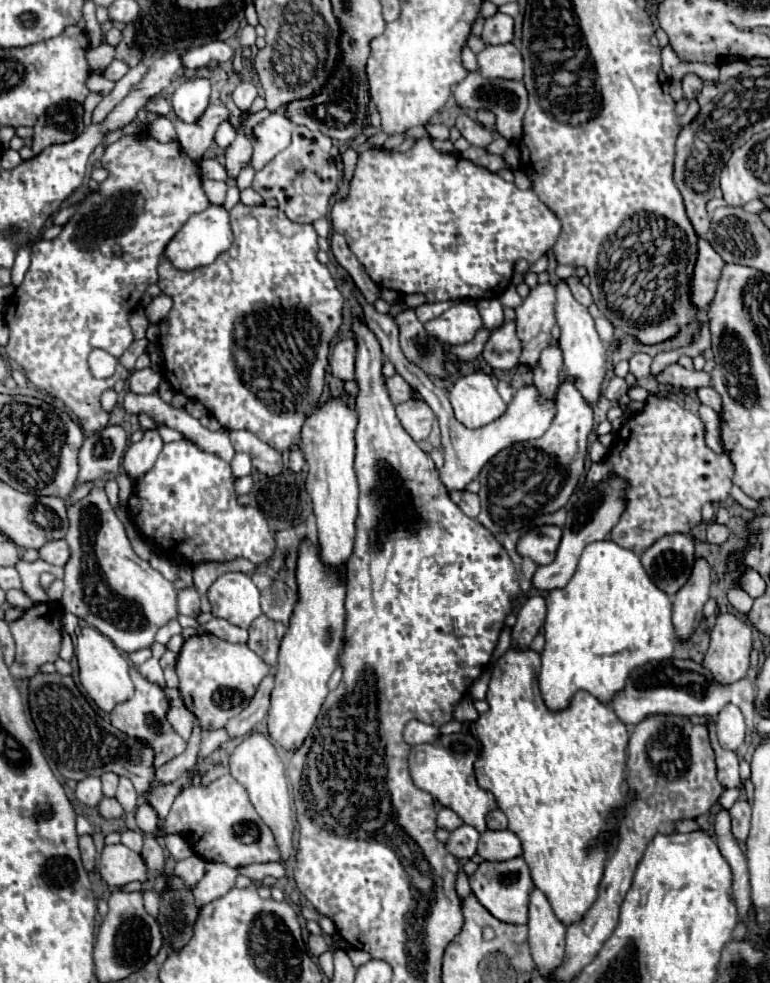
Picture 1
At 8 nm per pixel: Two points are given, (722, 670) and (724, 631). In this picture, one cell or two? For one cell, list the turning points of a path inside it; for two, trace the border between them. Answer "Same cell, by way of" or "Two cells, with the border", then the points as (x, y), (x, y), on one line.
Same cell, by way of (727, 650)

